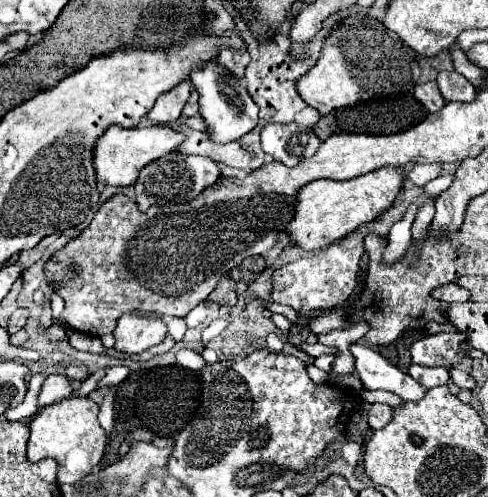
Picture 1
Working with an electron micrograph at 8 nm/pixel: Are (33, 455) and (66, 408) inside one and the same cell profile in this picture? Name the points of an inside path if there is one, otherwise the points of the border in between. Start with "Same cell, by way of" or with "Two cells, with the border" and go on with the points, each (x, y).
Same cell, by way of (35, 452), (53, 416)

